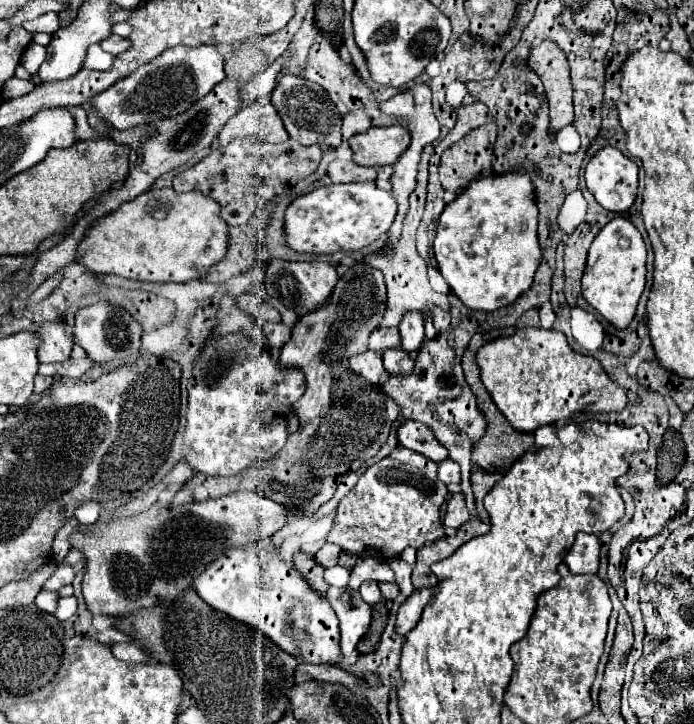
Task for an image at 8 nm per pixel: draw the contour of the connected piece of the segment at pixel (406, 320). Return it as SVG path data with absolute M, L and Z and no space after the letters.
M406 312L400 322L400 336L402 336L402 350L416 352L424 340L424 318L420 312Z

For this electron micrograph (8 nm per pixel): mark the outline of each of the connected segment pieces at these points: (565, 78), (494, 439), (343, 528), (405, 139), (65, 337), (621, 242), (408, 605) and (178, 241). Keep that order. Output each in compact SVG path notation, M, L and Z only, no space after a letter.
M544 40L536 48L532 48L528 64L544 84L550 102L552 128L562 130L564 126L572 124L572 84L566 54L556 44Z
M476 334L464 356L462 356L462 368L464 368L464 376L466 376L466 382L470 384L472 392L476 394L476 402L478 402L478 410L484 414L488 426L486 426L486 434L472 446L472 462L484 470L492 470L492 472L506 472L522 454L526 454L528 450L534 448L534 434L528 434L528 432L518 432L514 430L508 420L504 418L502 412L498 412L496 404L492 402L490 394L486 392L482 380L480 380L480 372L478 372L478 366L476 366L476 348L482 348L484 346L484 336L482 334Z
M398 446L390 456L382 458L374 466L366 468L366 472L360 476L356 486L340 500L334 516L334 526L326 536L326 542L338 544L344 552L354 554L358 558L378 558L388 560L394 556L400 556L400 552L406 546L422 548L424 544L432 544L434 540L444 536L444 526L440 524L440 506L444 504L448 496L448 488L444 482L436 476L436 462L428 460L426 456L420 456L408 448Z
M402 124L368 128L362 134L354 134L348 140L354 162L362 166L390 166L408 148L410 132Z
M50 322L36 330L42 344L38 346L38 360L40 362L64 362L70 358L74 340L72 332L66 330L62 322Z
M626 218L610 220L594 238L582 276L582 298L616 330L624 330L634 314L646 284L646 244L638 228Z
M420 588L420 590L414 590L402 602L402 606L398 610L398 618L396 618L396 634L406 636L418 624L418 620L422 616L422 610L430 602L430 598L432 598L432 590Z
M174 188L148 190L136 200L120 204L116 212L96 220L84 234L76 250L76 262L86 266L94 274L116 274L142 282L188 282L204 278L212 264L220 262L228 246L228 224L220 218L218 202L200 192L176 194Z

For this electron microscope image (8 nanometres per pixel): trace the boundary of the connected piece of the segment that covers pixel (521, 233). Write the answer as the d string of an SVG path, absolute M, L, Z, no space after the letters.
M520 168L472 180L440 214L434 256L452 292L472 310L498 310L524 294L542 260L536 194L528 172Z

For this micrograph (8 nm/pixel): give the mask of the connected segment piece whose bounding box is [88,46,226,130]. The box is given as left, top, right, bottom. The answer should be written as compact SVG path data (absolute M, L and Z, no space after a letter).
M174 46L156 56L152 62L144 64L134 74L92 96L88 104L102 120L110 122L112 128L128 130L140 124L150 124L154 120L186 112L196 100L204 98L218 82L222 82L224 76L224 60L214 46Z

